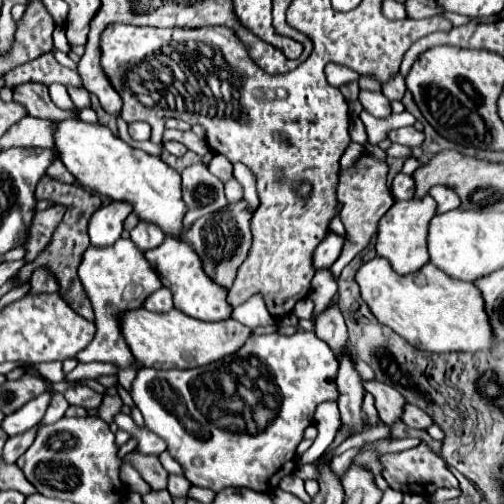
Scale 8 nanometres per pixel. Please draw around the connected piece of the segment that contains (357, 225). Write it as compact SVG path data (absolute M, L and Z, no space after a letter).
M365 153L351 169L345 169L339 173L337 199L343 203L339 217L345 225L345 245L343 245L341 257L331 265L331 271L335 277L339 277L341 269L369 245L369 239L377 231L377 223L379 223L381 215L393 205L393 197L387 191L385 181L387 181L387 163L367 157Z

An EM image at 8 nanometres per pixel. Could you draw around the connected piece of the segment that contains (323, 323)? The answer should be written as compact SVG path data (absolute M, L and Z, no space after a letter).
M331 303L317 315L315 335L323 339L335 351L335 355L343 353L347 345L347 327L345 327L345 319L337 303Z

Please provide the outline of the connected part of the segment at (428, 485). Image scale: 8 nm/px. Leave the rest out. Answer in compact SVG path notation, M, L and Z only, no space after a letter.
M419 443L413 449L401 451L401 453L391 453L391 455L383 455L383 463L381 463L383 471L383 479L389 483L391 489L401 491L401 493L419 493L419 495L431 495L435 493L437 487L459 487L459 481L455 479L455 475L447 469L445 461L435 455L431 451L429 445Z

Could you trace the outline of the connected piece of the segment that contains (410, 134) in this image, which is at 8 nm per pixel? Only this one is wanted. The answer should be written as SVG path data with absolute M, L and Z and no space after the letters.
M401 127L401 129L395 129L389 133L389 139L393 143L399 143L399 145L407 145L407 147L417 147L423 143L425 135L421 131L417 131L415 127Z

